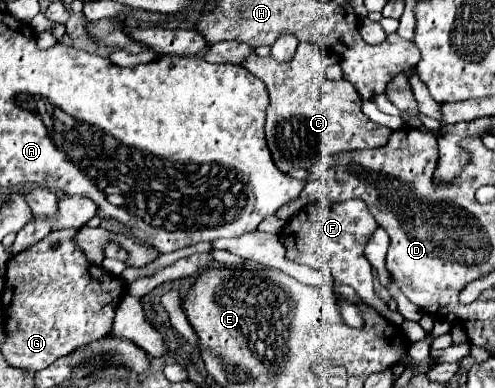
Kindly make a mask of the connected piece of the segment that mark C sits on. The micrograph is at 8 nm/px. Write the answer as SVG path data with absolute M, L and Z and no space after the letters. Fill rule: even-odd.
M299 43L295 59L291 59L289 63L277 63L273 57L259 57L255 53L249 55L249 59L245 59L243 63L249 73L259 77L267 85L269 107L265 135L273 163L283 173L289 173L293 169L311 169L317 163L319 155L383 147L393 133L391 129L381 127L363 115L357 89L349 81L341 79L343 71L339 65L327 67L331 59L333 57L325 55L315 45Z

